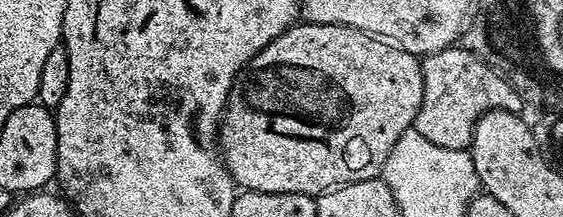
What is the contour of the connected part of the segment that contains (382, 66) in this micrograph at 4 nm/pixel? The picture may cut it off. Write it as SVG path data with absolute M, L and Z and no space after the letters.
M296 22L281 37L269 41L257 57L253 57L235 77L235 84L227 98L227 107L223 111L222 120L217 128L217 147L221 152L223 164L235 179L236 184L245 191L260 191L261 193L301 193L318 197L334 187L343 187L347 183L356 183L366 179L380 178L385 161L397 145L401 133L412 130L415 118L421 109L423 96L423 65L416 56L405 49L394 47L374 35L367 35L345 25L325 25L324 23Z

